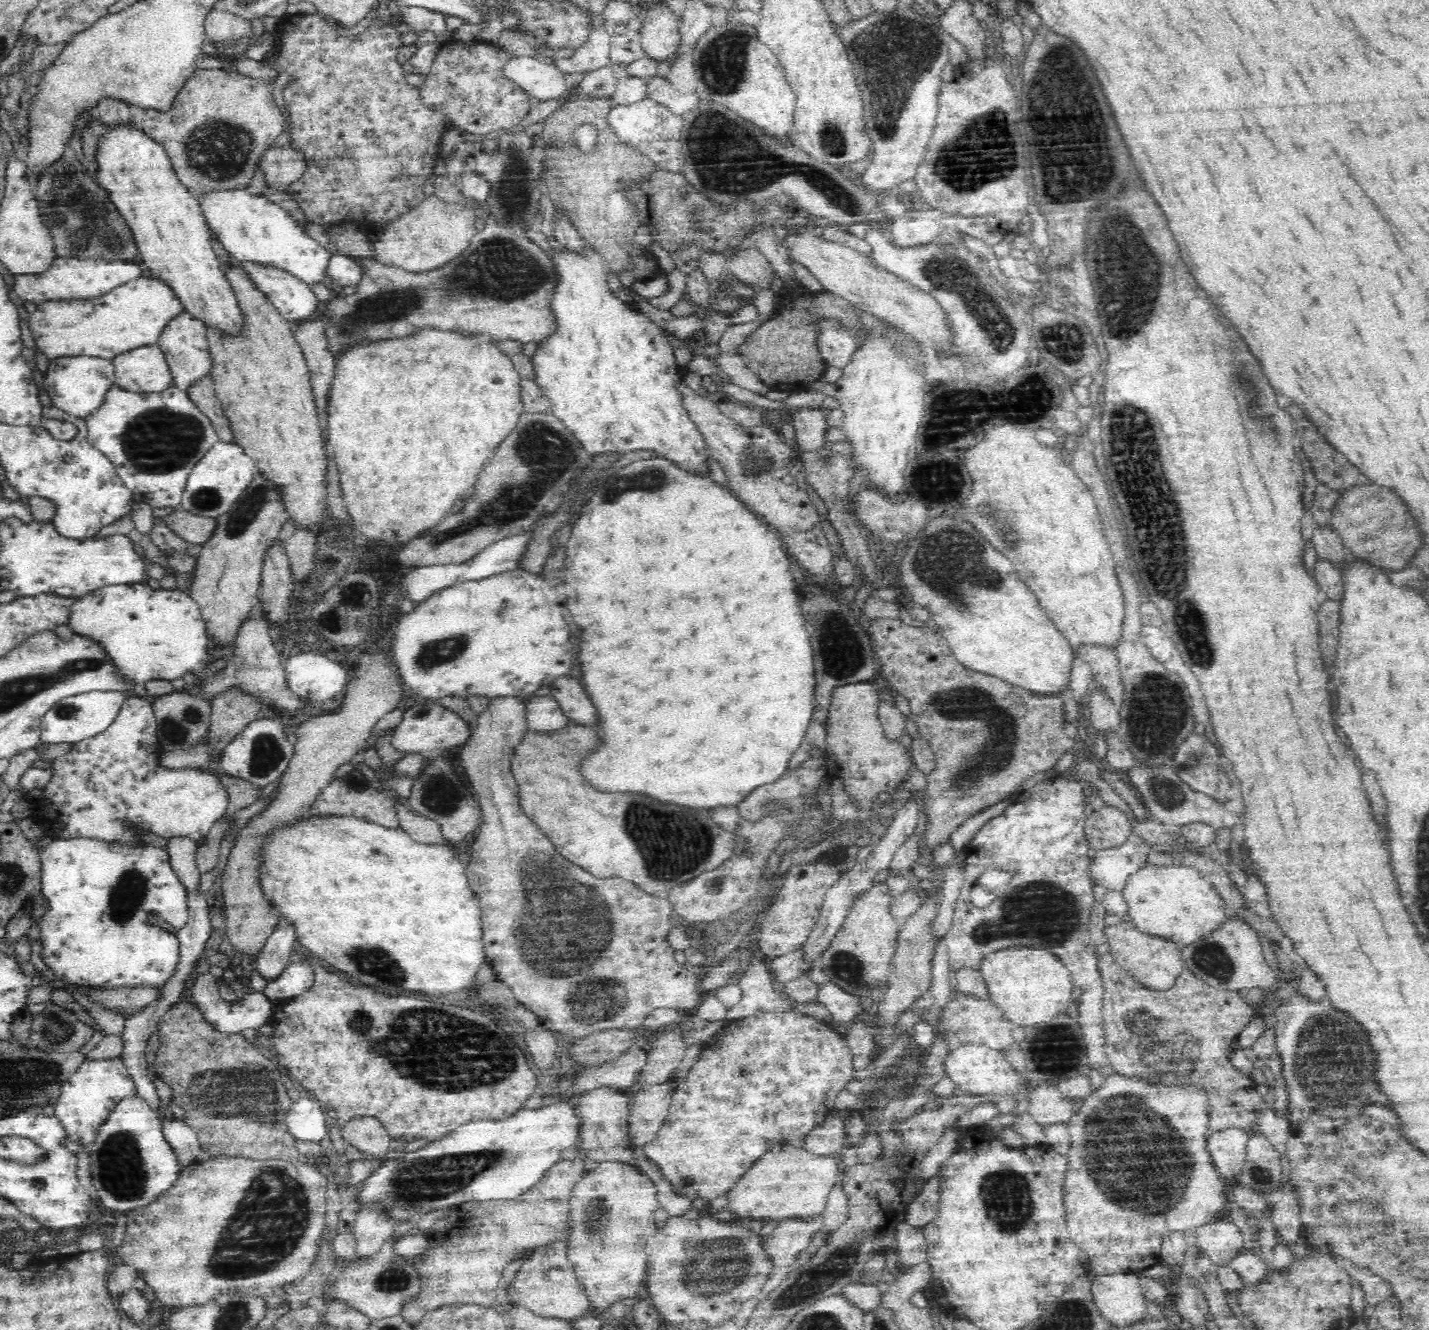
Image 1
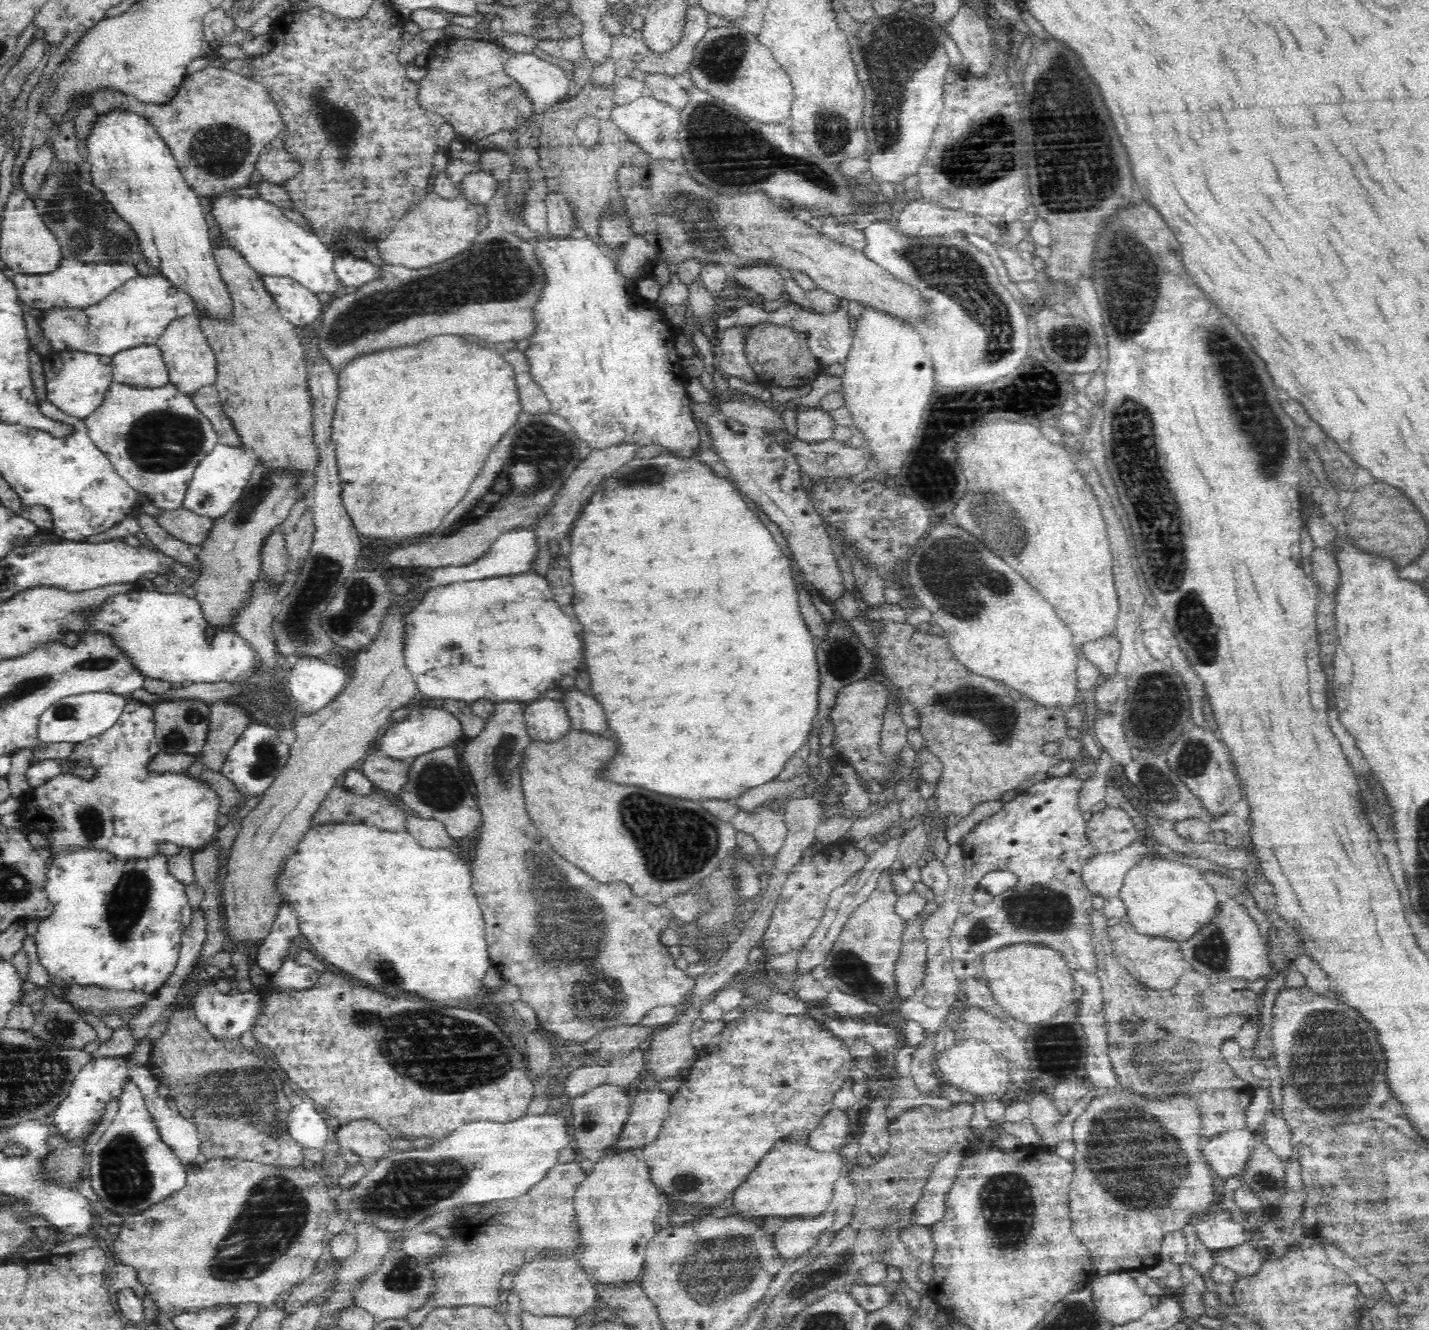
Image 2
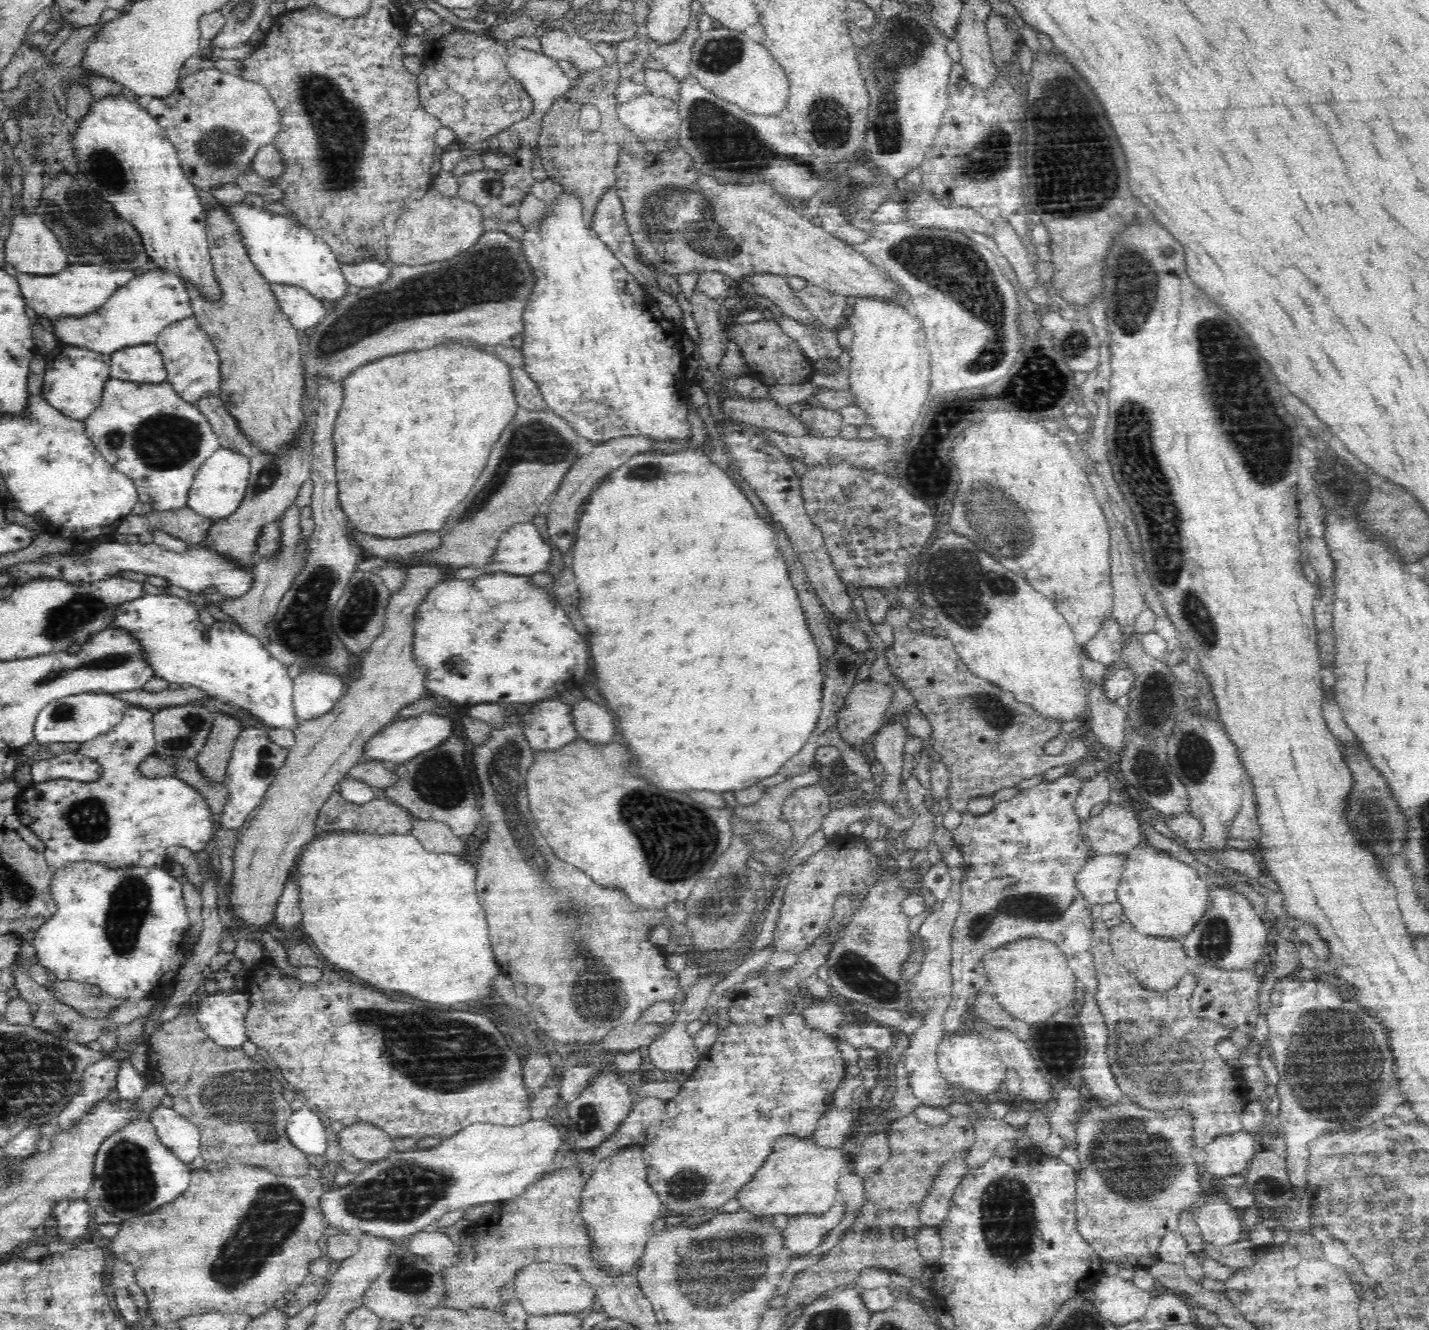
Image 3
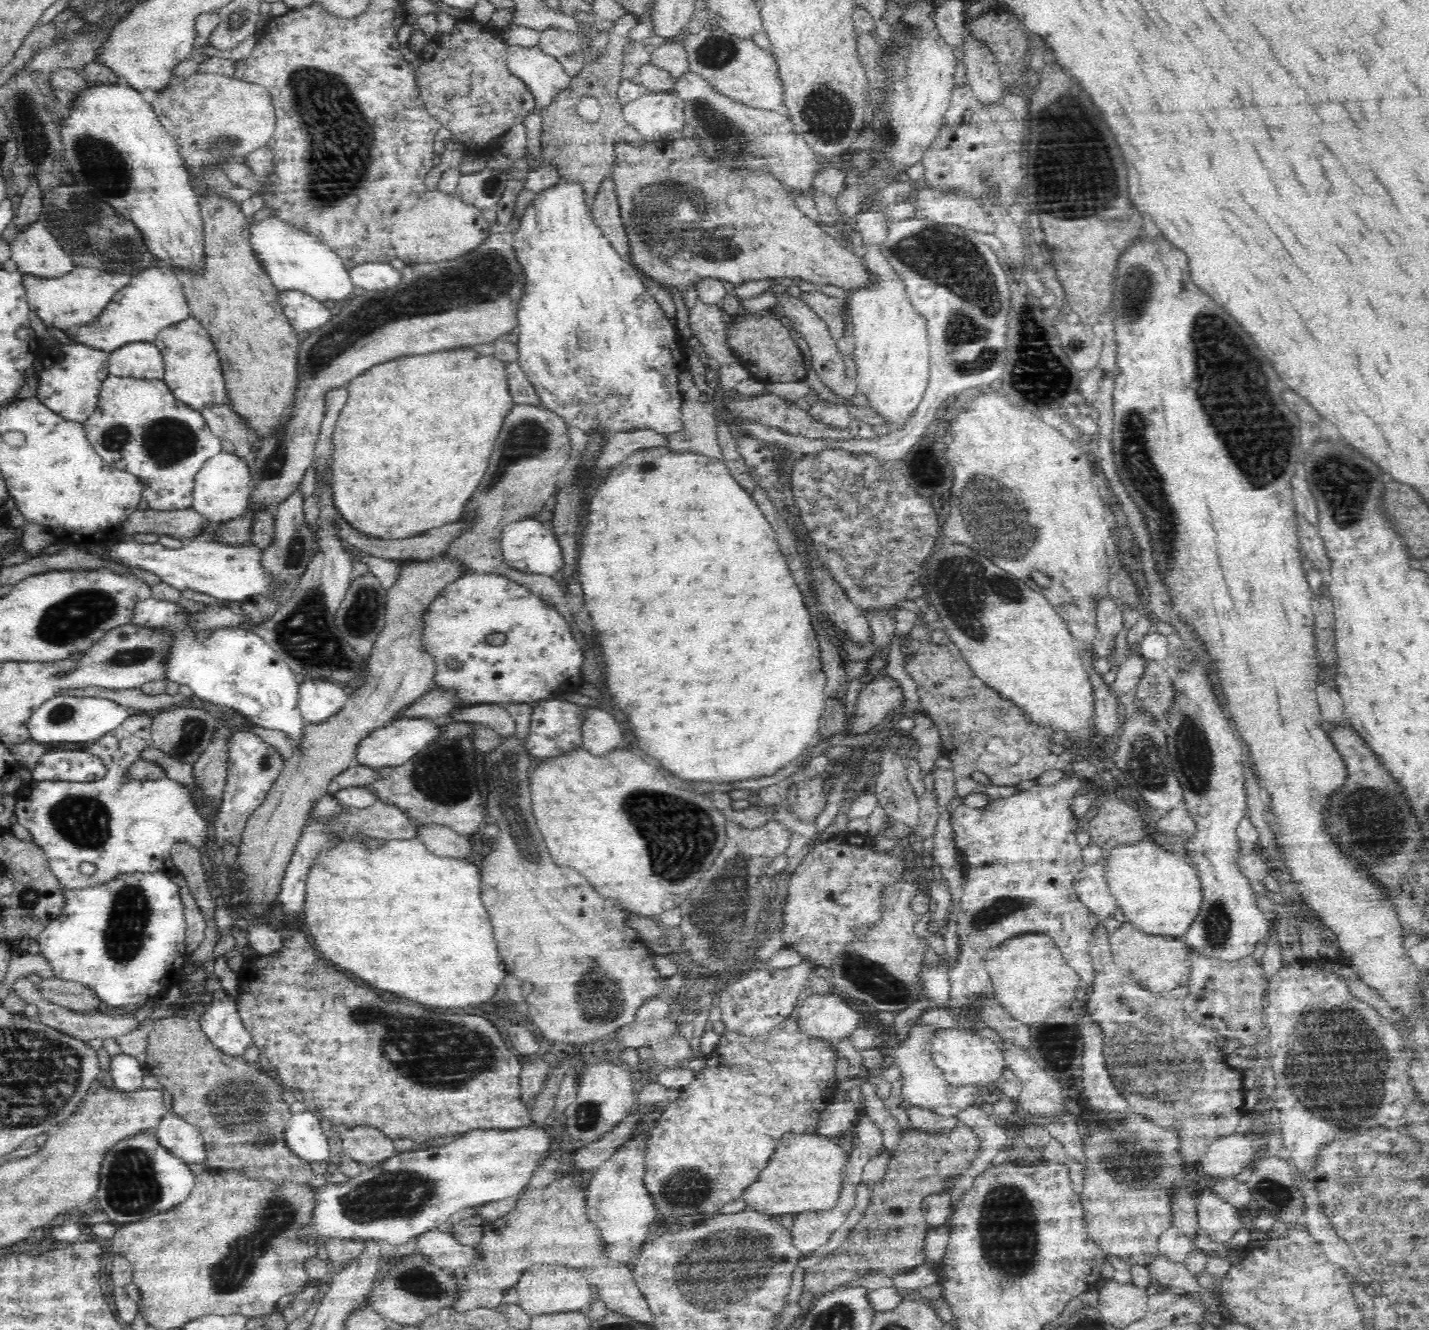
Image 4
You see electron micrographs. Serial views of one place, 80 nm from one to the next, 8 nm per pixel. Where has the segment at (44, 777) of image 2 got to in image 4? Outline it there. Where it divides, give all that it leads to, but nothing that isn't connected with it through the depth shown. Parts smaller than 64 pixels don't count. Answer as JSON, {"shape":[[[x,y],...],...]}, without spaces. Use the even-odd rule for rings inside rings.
{"shape":[[[56,750],[42,757],[32,770],[33,778],[89,783],[100,780],[106,772],[98,757],[81,750]]]}

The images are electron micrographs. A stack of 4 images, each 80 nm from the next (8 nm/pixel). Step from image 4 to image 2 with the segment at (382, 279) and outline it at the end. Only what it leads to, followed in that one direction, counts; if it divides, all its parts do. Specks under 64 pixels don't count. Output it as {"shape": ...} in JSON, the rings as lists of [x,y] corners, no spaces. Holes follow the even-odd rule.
{"shape":[[[350,254],[335,255],[333,271],[340,284],[356,286],[356,288],[360,288],[364,283],[370,282],[379,276],[375,264]]]}

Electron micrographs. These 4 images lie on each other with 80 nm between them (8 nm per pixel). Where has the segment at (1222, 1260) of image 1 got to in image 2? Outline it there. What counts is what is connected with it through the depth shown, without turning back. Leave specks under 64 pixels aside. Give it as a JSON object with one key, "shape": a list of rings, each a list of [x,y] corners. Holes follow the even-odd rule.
{"shape":[[[1219,1204],[1205,1216],[1194,1220],[1192,1224],[1199,1241],[1210,1251],[1236,1248],[1248,1241],[1248,1235],[1242,1224],[1231,1219],[1230,1212]]]}

